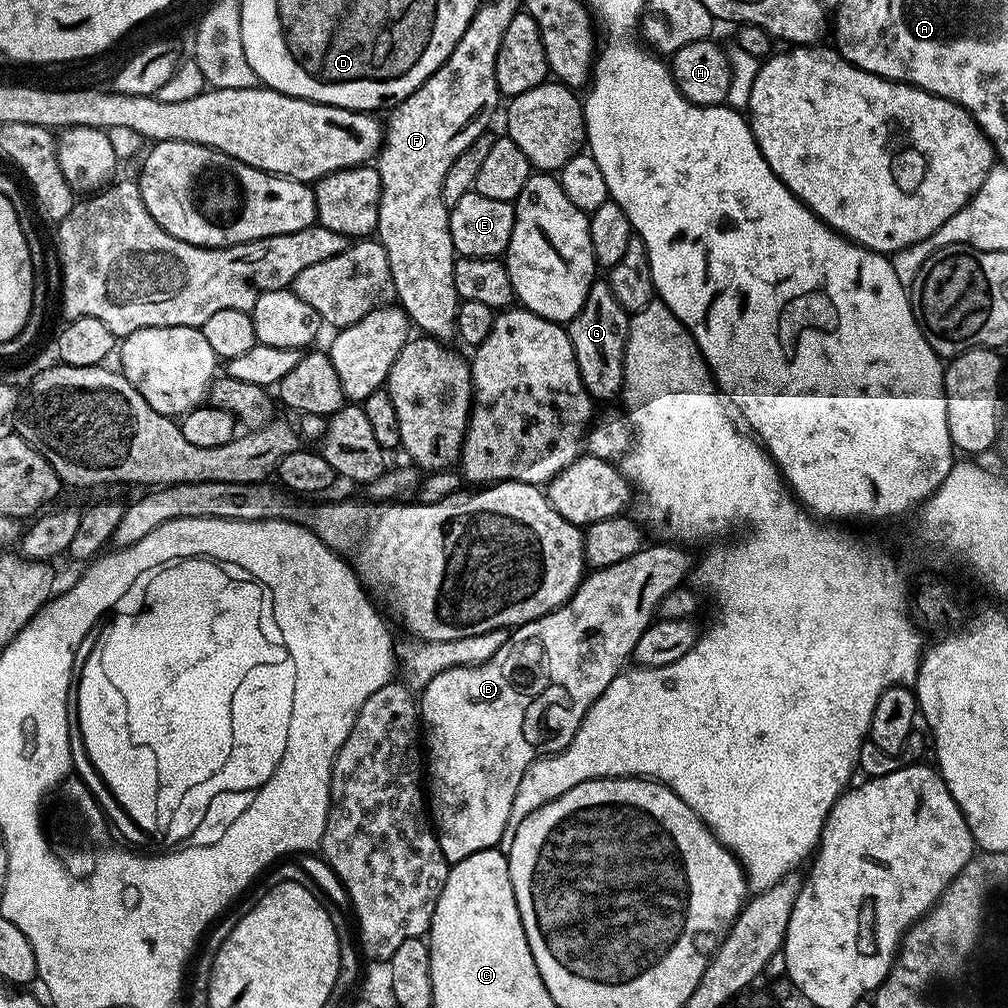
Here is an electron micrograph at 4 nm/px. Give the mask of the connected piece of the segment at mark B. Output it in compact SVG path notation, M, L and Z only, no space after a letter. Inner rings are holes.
M672 543L673 545L651 544L639 548L634 554L630 554L630 558L626 558L614 566L589 571L580 581L575 594L563 606L555 608L553 612L542 618L534 618L530 622L521 624L518 628L511 629L504 644L489 660L481 664L442 670L434 678L430 678L430 682L419 693L418 707L420 719L424 723L422 740L426 745L426 796L430 801L431 811L434 813L434 827L440 849L450 862L470 858L470 854L478 854L478 850L495 848L500 844L502 830L506 830L506 822L510 818L510 806L514 806L514 793L518 791L518 782L522 782L522 774L526 774L528 767L540 757L552 756L556 752L561 752L572 741L574 734L578 734L578 726L590 710L592 703L603 694L606 686L610 686L610 682L614 682L614 678L619 672L625 671L638 638L642 638L642 634L652 625L654 617L659 613L662 598L666 598L666 594L670 594L670 590L681 587L687 581L684 580L687 576L689 579L694 568L694 560L688 557L688 552L684 549L687 547L677 546L675 543Z

